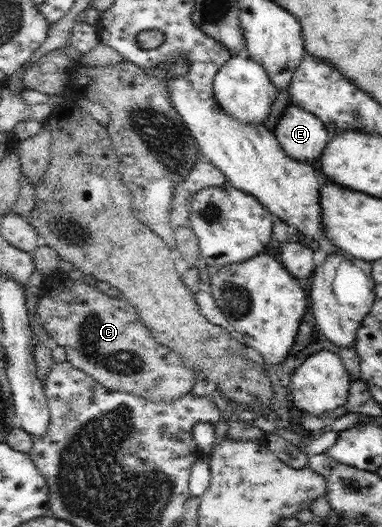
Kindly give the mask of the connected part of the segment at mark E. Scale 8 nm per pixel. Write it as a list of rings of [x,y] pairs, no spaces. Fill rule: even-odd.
[[[291,103],[273,132],[290,157],[308,163],[321,157],[330,140],[322,121],[313,113]]]

